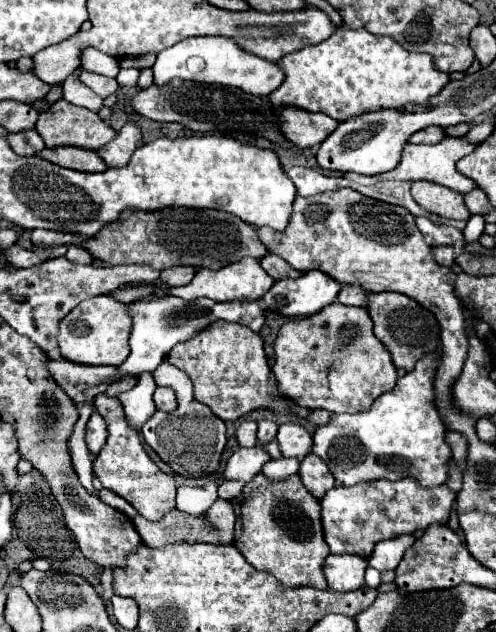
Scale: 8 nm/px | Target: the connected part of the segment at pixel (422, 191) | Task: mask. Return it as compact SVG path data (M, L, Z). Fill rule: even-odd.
M412 182L412 198L432 214L452 220L468 220L470 212L464 206L464 196L436 182Z

